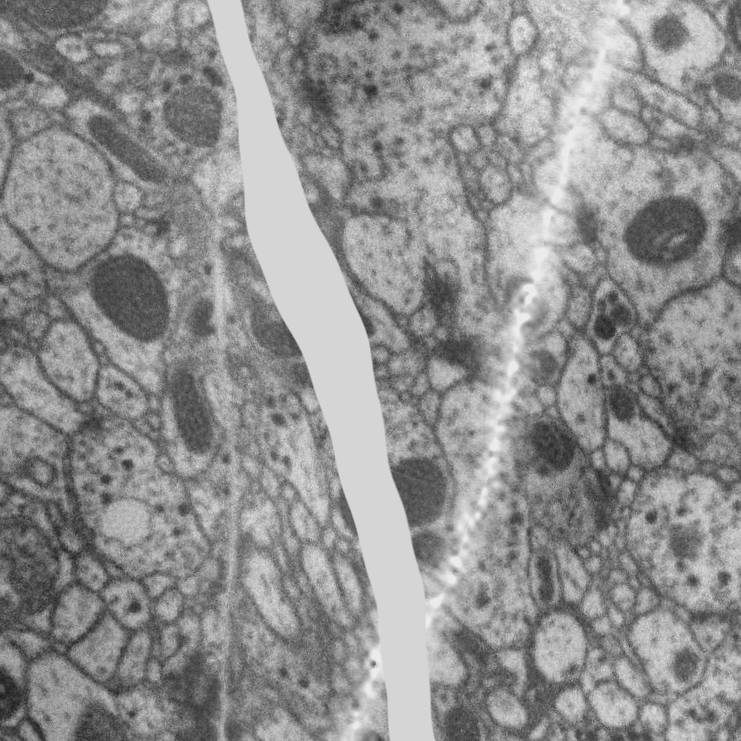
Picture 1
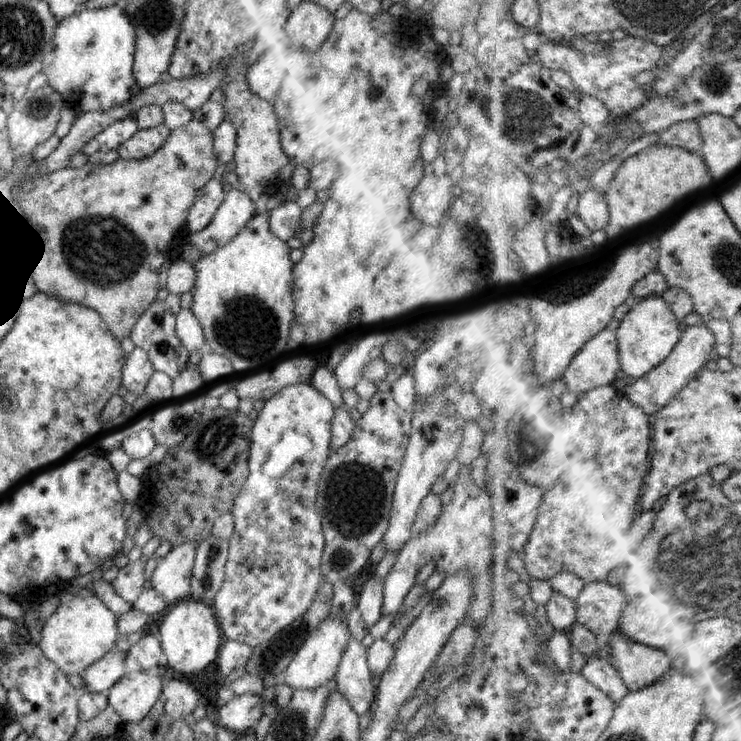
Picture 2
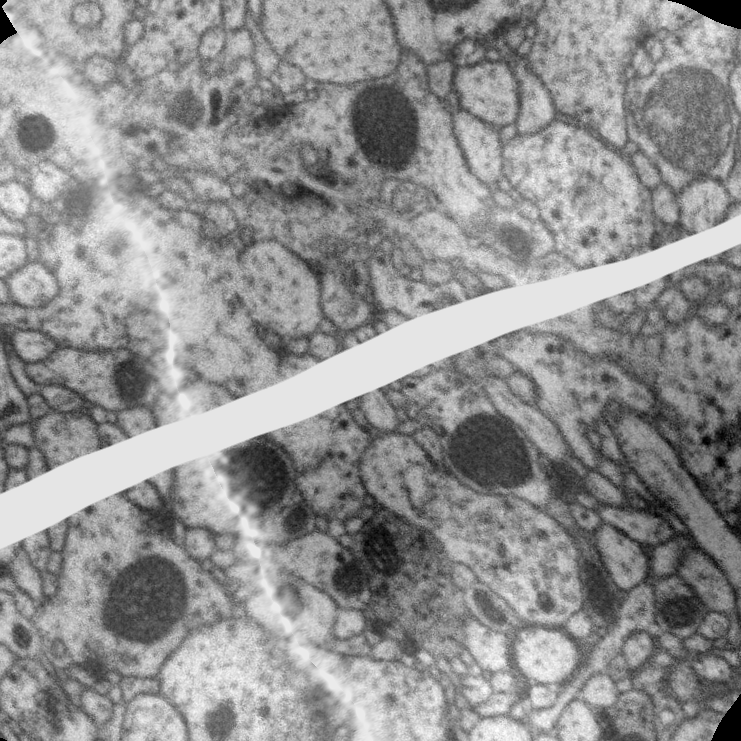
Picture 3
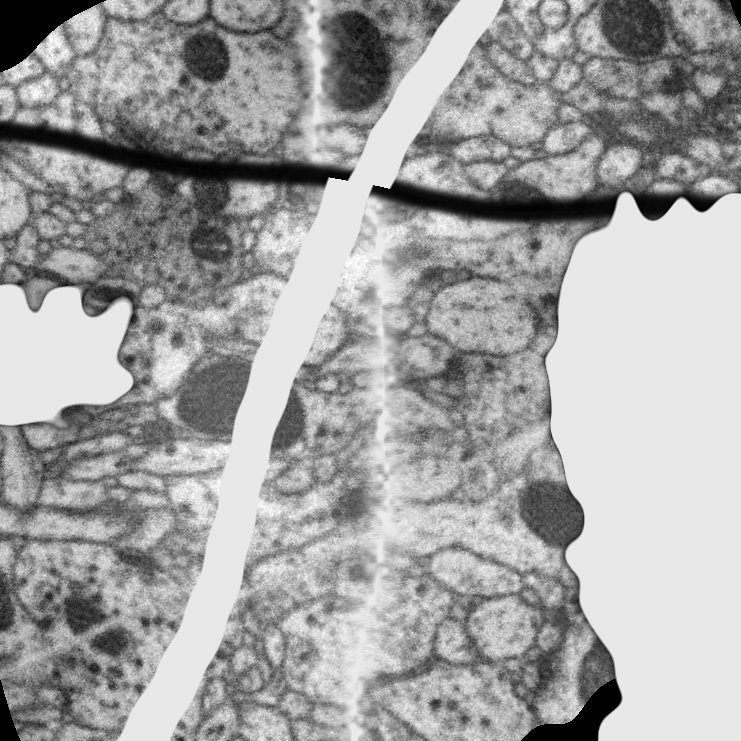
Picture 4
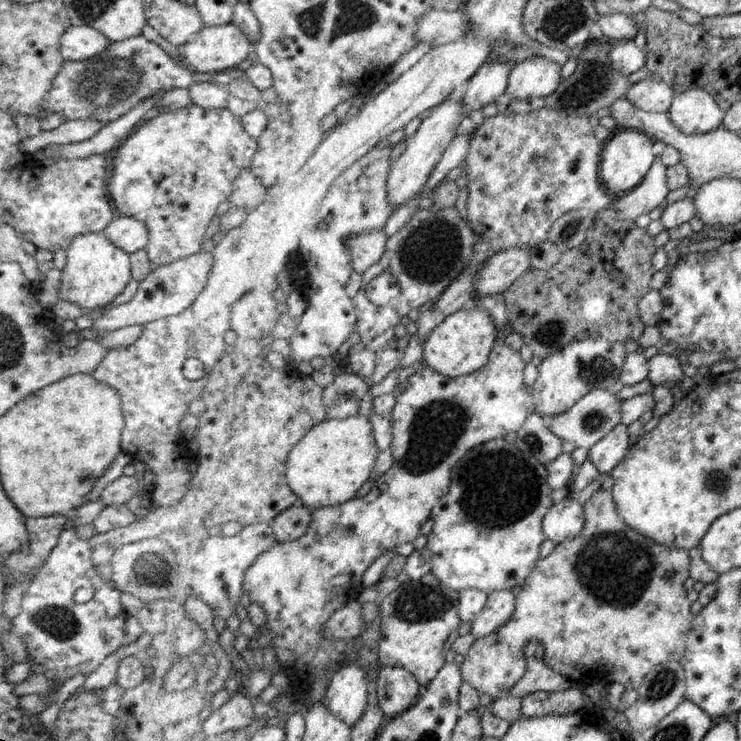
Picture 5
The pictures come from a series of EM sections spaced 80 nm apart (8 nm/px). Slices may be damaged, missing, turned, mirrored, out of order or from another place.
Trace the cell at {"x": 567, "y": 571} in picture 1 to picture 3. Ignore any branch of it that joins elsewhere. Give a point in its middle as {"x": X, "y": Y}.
{"x": 490, "y": 648}

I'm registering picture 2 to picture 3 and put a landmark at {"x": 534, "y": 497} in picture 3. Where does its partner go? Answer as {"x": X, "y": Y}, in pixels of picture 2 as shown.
{"x": 329, "y": 558}

